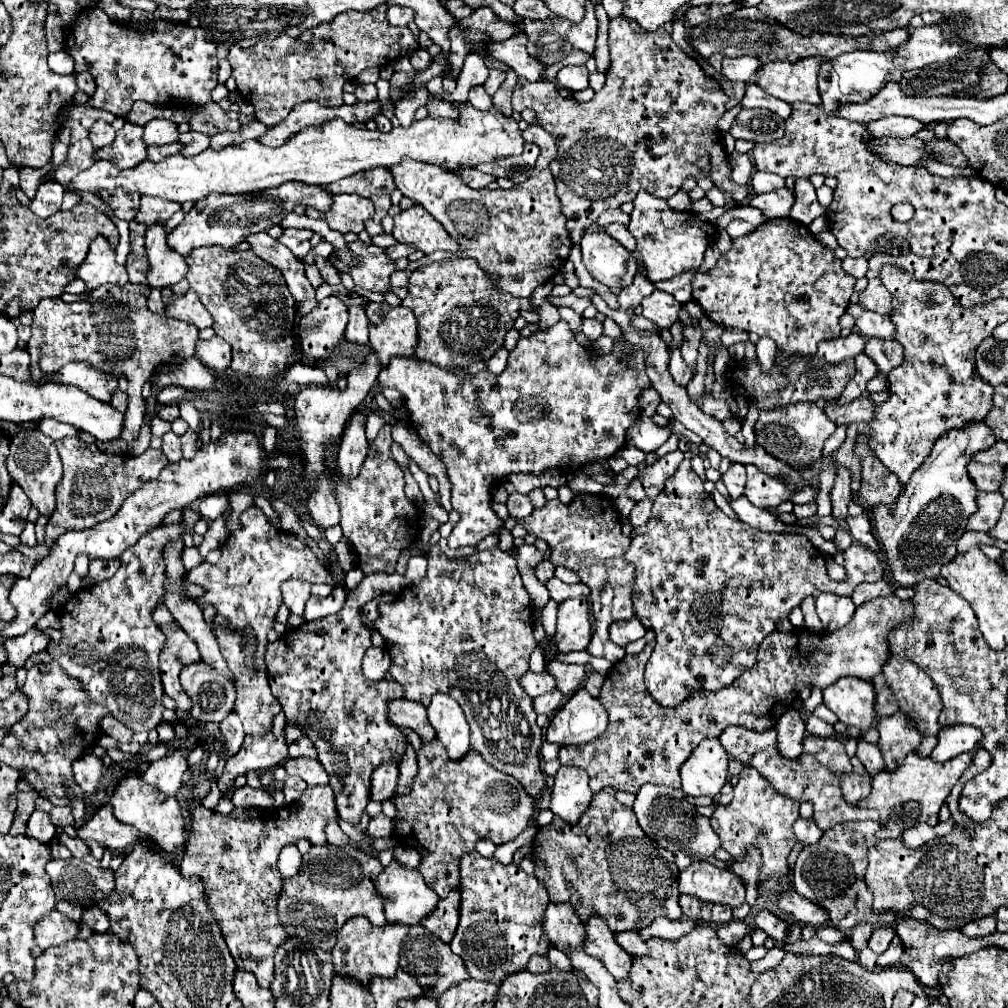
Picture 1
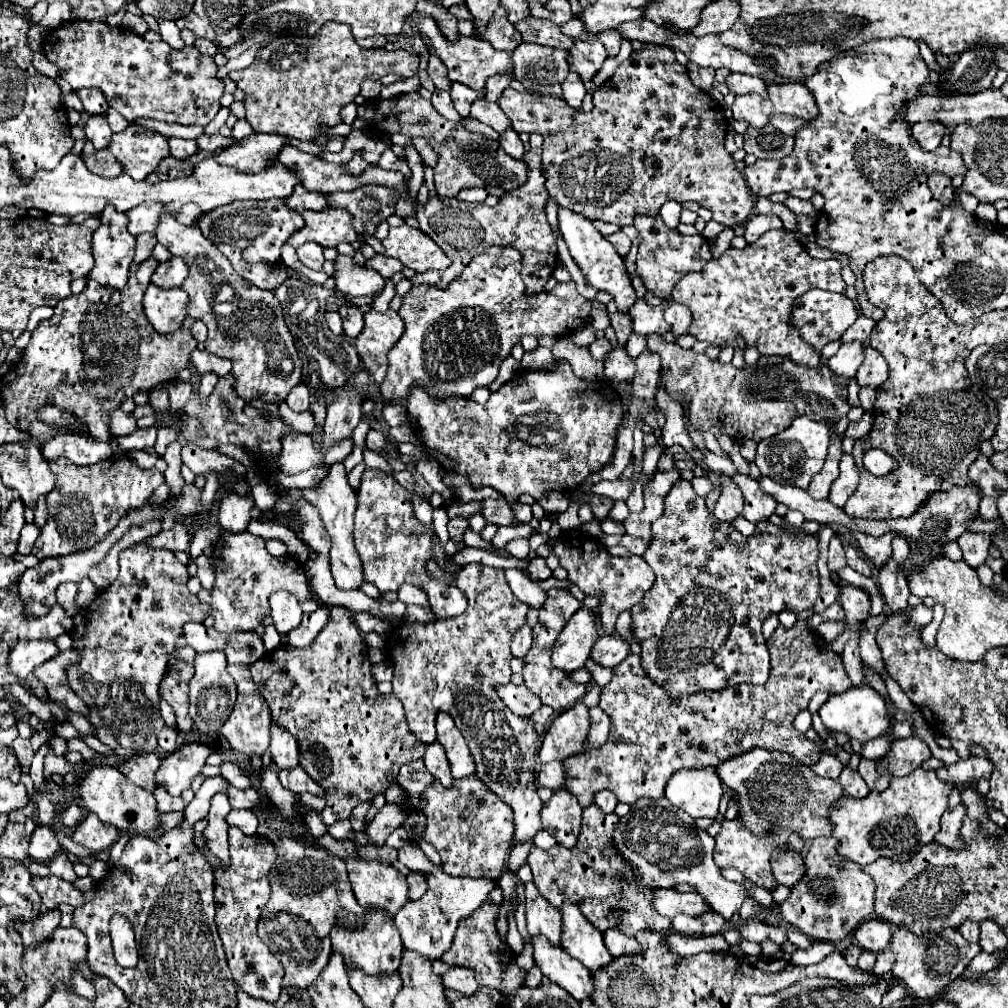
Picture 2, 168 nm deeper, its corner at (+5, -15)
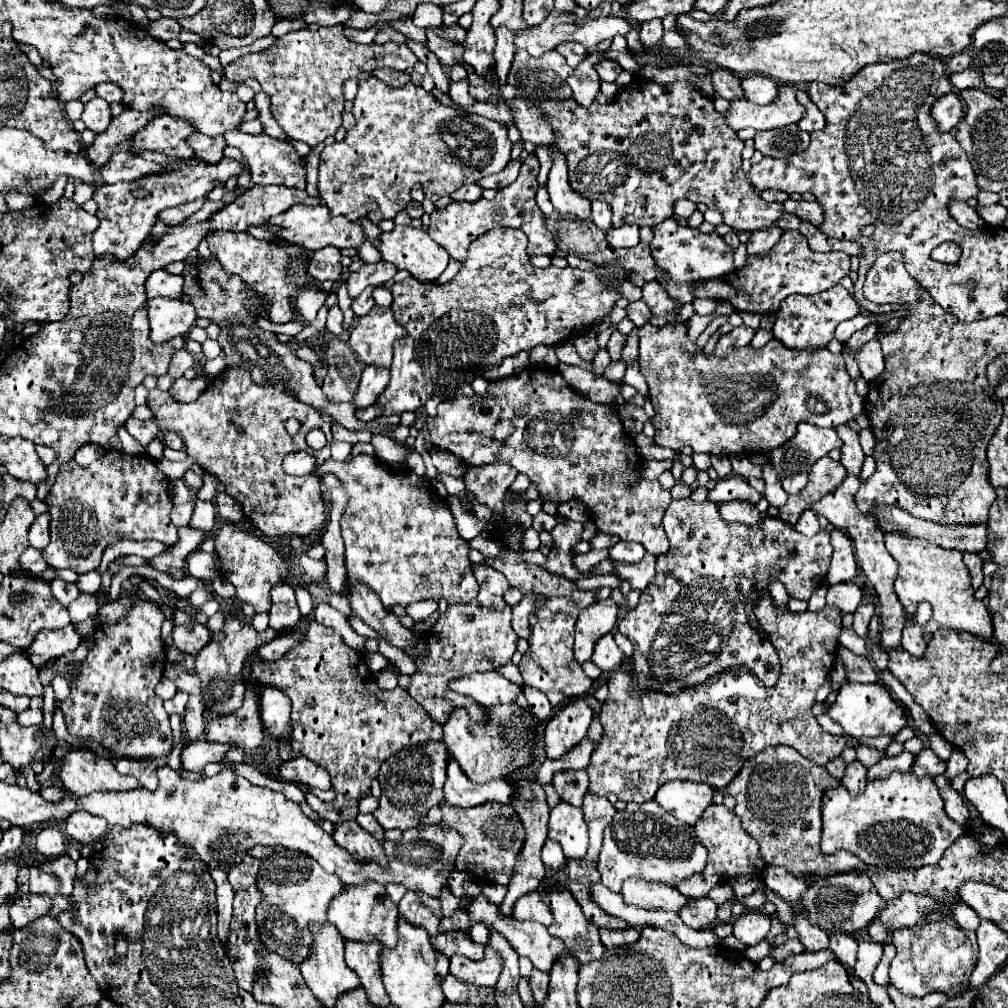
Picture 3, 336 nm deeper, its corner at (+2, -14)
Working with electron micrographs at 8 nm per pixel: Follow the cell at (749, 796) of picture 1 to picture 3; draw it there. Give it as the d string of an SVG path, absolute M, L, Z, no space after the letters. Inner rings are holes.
M711 804L703 812L703 818L699 818L699 822L695 824L695 834L703 842L703 846L707 846L709 858L707 858L707 866L705 866L703 874L697 874L695 878L689 878L687 882L681 882L677 886L677 890L681 894L685 894L687 898L703 898L703 896L707 896L707 892L715 884L719 884L721 880L727 880L727 876L733 878L733 876L761 876L763 874L767 864L763 860L761 848L743 830L741 820L737 818L737 814L733 810L727 810L725 806Z

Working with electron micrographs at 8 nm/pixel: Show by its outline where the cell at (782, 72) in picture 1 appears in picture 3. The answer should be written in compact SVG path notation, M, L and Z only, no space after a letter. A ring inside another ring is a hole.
M783 84L779 86L779 96L767 106L759 106L745 98L735 98L731 100L729 114L725 116L727 126L731 126L737 132L747 126L755 130L773 130L785 124L799 122L805 116L805 106L799 104L797 92L799 86Z

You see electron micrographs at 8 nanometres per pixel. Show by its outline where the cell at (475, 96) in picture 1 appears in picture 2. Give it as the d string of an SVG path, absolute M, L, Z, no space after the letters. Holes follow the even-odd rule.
M476 99L476 103L472 105L470 115L476 117L478 121L490 125L498 133L504 133L504 131L508 131L512 127L510 119L504 115L504 111L498 107L498 103L492 103L488 99Z

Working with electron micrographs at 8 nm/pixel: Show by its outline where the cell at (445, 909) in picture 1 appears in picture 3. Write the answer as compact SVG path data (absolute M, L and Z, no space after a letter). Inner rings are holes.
M407 892L401 898L401 902L399 902L399 916L405 918L413 926L425 928L431 938L439 934L439 922L441 920L433 912L429 912L429 908L421 904L419 898L415 898L413 892Z

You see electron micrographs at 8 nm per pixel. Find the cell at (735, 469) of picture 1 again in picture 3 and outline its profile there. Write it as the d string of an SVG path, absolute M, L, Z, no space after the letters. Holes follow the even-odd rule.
M729 500L729 502L717 502L719 514L725 522L739 522L747 526L755 526L755 522L761 520L761 514L751 502L745 500Z

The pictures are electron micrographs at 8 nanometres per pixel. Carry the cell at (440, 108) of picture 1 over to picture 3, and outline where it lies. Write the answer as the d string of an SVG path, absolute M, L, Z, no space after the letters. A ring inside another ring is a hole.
M375 76L359 80L351 112L357 124L343 142L323 148L317 184L331 214L343 214L351 222L369 218L379 224L385 218L395 218L409 204L413 184L421 184L425 196L435 202L463 184L501 172L511 160L511 140L503 126L479 114L445 106L413 82L393 88Z

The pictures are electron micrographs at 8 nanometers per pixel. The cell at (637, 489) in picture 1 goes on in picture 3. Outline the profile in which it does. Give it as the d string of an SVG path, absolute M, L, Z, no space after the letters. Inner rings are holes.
M597 532L593 538L591 538L591 548L611 548L619 538L613 536L613 534L607 534L607 532Z

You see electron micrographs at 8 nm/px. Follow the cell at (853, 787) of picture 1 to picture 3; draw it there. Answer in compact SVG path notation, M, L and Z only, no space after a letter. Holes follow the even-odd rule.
M859 760L847 764L841 784L849 790L851 796L861 796L867 786L867 768Z

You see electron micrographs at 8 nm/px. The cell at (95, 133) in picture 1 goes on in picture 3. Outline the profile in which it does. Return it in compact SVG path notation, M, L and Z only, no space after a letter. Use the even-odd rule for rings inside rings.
M93 98L91 102L85 104L85 110L83 110L83 116L81 120L85 122L85 126L89 130L93 130L95 134L101 134L107 130L109 122L111 122L111 110L109 110L109 104L103 102L103 98Z

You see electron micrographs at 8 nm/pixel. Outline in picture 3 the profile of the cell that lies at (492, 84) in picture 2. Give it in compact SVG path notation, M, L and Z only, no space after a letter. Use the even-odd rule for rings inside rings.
M495 30L497 46L495 46L495 72L499 78L499 86L507 84L507 74L513 64L515 54L515 36L509 30Z

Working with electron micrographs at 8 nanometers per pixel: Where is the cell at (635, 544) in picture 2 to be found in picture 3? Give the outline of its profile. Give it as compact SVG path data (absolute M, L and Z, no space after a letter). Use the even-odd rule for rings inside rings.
M619 541L609 549L609 557L613 560L623 560L623 562L639 562L639 560L633 560L633 548L637 552L639 543Z

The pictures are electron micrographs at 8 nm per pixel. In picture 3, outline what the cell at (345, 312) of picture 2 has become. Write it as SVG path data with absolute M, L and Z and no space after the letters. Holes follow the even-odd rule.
M373 288L363 290L363 292L353 300L351 308L353 308L353 312L355 312L355 316L357 316L357 318L367 316L367 310L371 310L371 308L375 306L375 302L373 302L373 298L371 298L371 290L373 290Z

